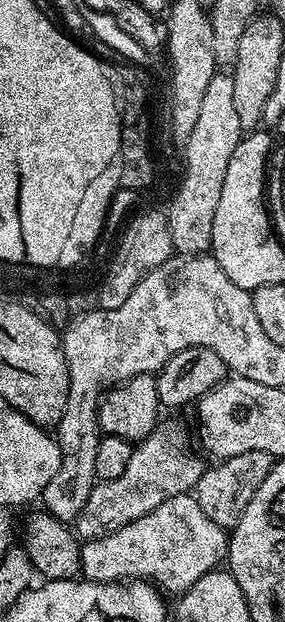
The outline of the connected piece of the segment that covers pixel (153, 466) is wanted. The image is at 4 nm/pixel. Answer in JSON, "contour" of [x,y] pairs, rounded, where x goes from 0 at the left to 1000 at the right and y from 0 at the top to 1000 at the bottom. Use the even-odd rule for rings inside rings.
{"contour":[[[551,685],[467,717],[442,756],[418,767],[368,770],[326,781],[302,812],[260,836],[263,859],[295,870],[340,867],[456,838],[484,838],[484,831],[554,818],[554,812],[596,805],[596,799],[663,794],[723,749],[719,740],[688,732],[660,727],[660,699],[639,688]]]}

